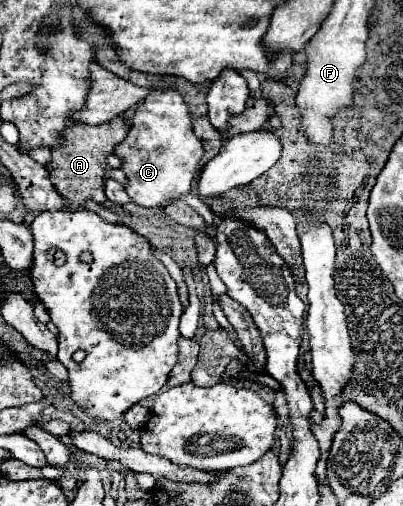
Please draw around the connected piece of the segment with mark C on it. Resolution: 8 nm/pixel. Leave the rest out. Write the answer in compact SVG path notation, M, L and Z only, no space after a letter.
M152 90L142 104L138 104L132 128L124 142L114 150L124 160L124 174L128 176L126 192L138 206L164 206L178 196L188 194L198 162L204 154L202 142L192 132L192 116L182 96L174 90Z

